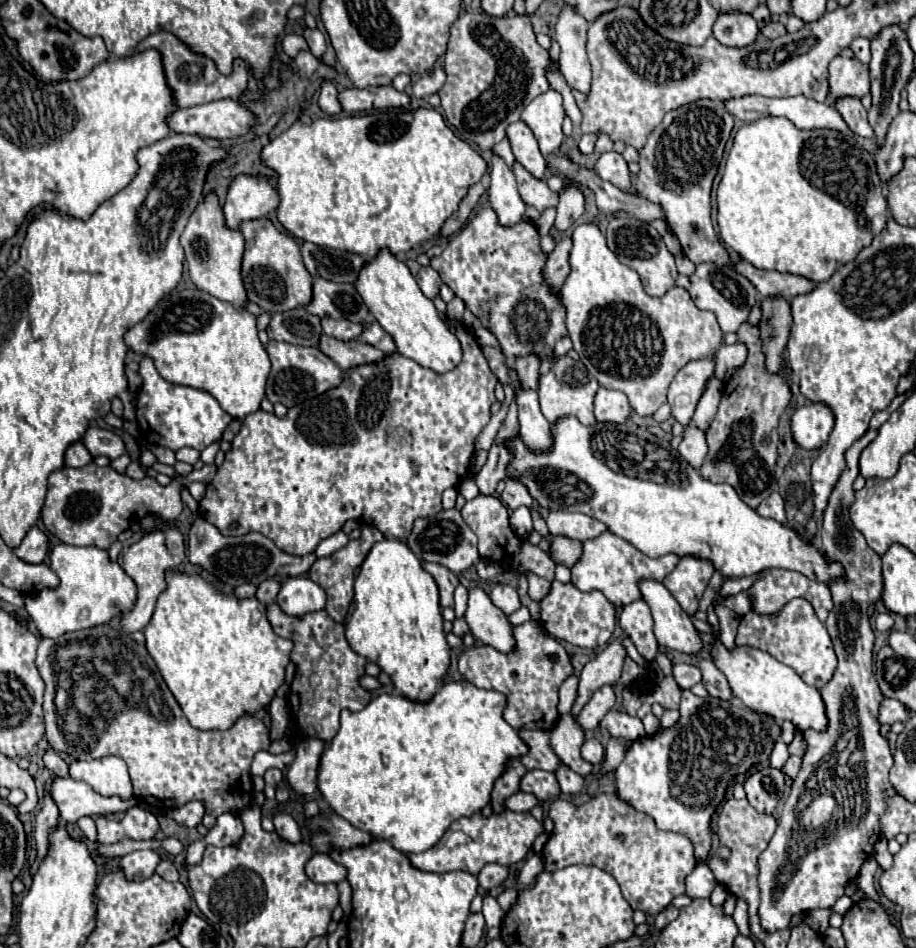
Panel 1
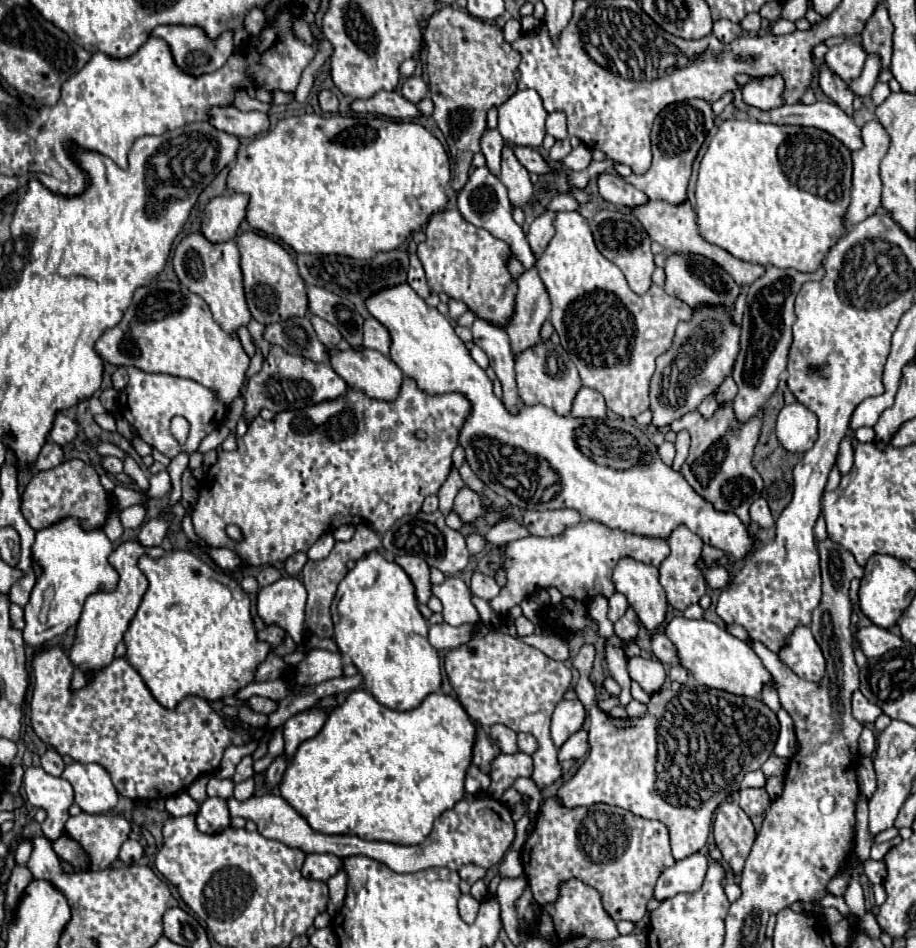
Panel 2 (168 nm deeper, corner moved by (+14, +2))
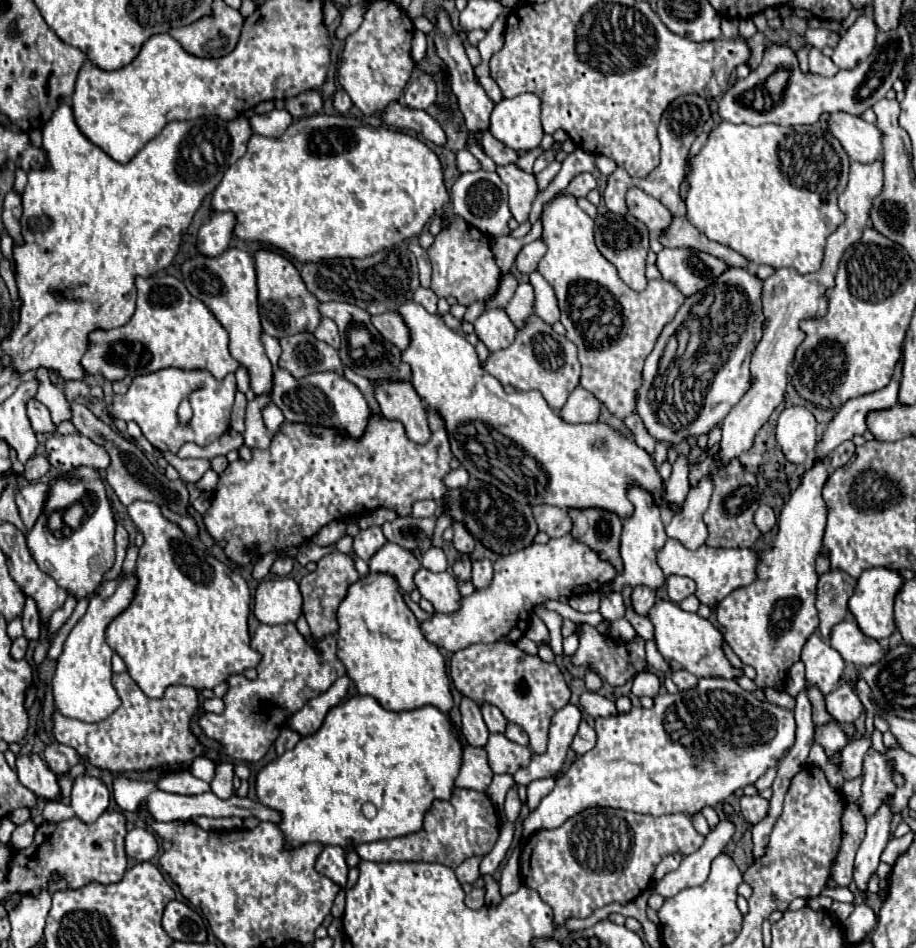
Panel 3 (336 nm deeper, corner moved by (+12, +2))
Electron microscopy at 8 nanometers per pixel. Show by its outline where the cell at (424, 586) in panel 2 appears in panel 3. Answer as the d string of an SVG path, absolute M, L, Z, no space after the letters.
M385 543L369 561L369 571L377 573L391 573L399 587L405 593L411 593L415 587L415 573L421 569L421 561L401 547L395 547L393 543Z

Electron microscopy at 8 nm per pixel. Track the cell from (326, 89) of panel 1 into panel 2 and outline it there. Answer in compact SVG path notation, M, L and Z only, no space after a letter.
M321 91L319 93L319 105L321 105L321 109L323 111L327 111L327 113L335 113L337 109L339 109L339 99L331 93L331 91Z

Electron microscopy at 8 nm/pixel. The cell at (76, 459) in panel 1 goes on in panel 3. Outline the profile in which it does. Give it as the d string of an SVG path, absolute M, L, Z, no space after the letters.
M35 455L25 463L25 477L29 481L37 481L49 471L49 467L51 467L51 463L45 455Z

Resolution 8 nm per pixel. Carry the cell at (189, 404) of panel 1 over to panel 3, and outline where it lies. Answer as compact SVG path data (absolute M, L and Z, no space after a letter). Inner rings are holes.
M169 367L149 375L137 375L125 395L113 397L111 413L115 419L135 421L155 449L167 449L177 453L187 441L193 441L197 445L209 445L229 429L229 415L235 391L237 385L233 373L217 381L207 371L183 371ZM183 399L189 399L193 409L193 419L187 427L179 425L175 417L175 411Z

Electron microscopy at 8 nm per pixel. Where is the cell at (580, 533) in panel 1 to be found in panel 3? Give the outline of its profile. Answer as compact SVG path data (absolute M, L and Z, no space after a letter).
M539 505L539 507L533 507L533 515L535 515L539 531L545 531L549 537L563 537L563 535L571 533L573 523L571 523L567 509Z

